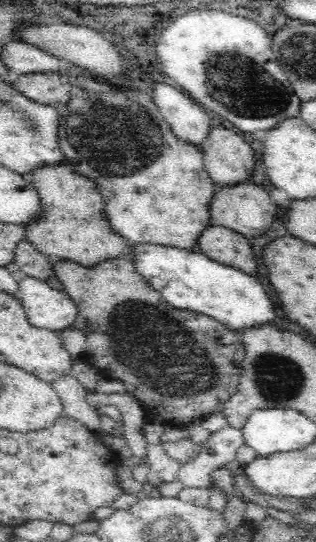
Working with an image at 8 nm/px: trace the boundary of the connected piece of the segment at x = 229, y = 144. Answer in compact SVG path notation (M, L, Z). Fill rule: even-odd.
M210 125L210 131L196 147L202 152L204 169L217 186L251 181L256 165L254 148L234 131Z

